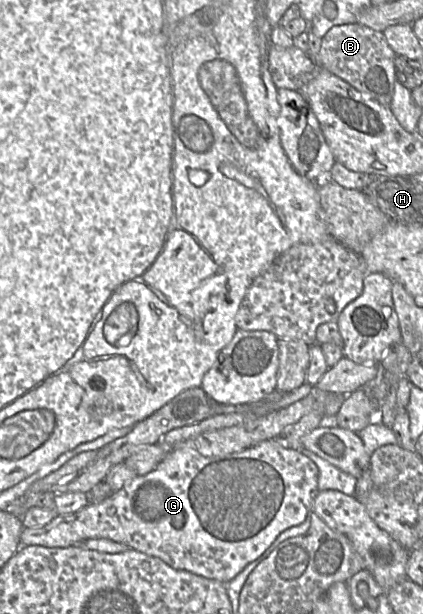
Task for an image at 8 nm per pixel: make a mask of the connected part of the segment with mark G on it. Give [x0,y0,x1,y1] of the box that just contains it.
[20,440,318,584]

